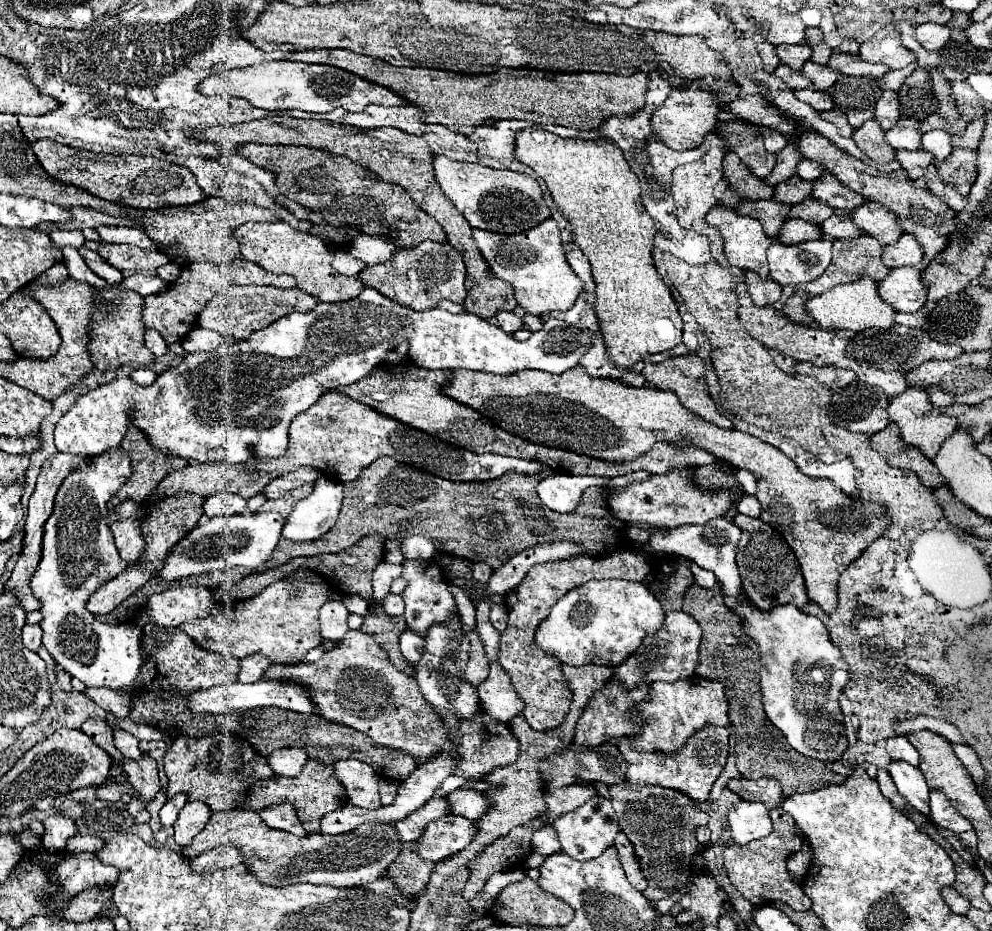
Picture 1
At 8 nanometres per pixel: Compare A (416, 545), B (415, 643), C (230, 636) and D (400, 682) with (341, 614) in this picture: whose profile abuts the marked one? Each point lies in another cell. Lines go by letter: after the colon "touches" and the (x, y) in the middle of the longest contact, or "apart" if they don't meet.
A: apart
B: apart
C: touches (318, 619)
D: touches (342, 636)

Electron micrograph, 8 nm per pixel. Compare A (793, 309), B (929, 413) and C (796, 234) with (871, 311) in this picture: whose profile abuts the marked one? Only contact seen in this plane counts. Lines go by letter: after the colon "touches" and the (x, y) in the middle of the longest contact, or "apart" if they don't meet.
A: touches (806, 310)
B: apart
C: apart

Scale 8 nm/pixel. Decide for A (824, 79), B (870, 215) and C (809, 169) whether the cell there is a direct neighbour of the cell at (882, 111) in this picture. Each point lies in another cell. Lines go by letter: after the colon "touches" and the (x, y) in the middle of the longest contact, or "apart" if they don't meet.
A: apart
B: apart
C: apart

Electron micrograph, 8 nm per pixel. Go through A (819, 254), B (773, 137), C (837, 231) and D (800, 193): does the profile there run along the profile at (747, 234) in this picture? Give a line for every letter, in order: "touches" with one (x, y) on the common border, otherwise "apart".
A: touches (766, 257)
B: apart
C: apart
D: apart

